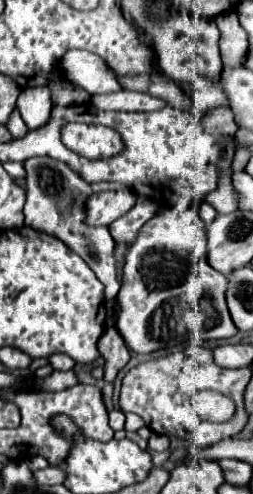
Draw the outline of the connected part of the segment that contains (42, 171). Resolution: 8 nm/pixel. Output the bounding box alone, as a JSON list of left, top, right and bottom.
[24,157,120,299]

